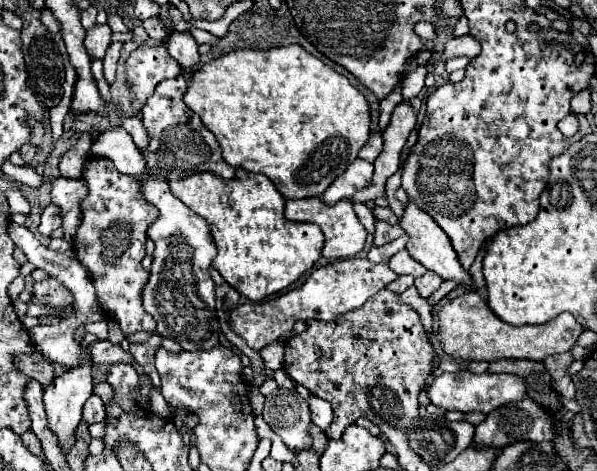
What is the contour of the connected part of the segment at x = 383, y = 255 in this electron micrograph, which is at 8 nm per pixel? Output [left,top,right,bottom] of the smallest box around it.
[367,234,407,262]

